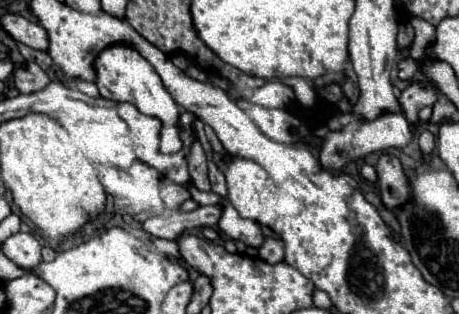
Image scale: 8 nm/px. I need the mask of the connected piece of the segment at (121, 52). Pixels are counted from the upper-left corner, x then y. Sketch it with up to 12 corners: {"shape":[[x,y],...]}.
{"shape":[[127,43],[95,59],[107,99],[161,119],[161,153],[183,147],[179,107],[153,65]]}

